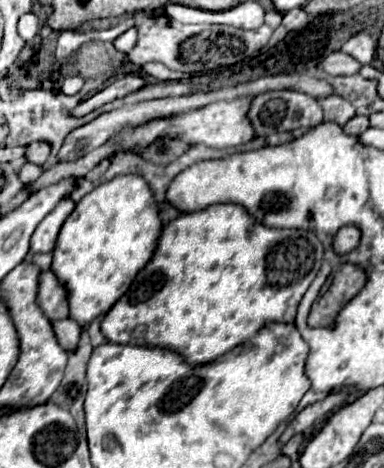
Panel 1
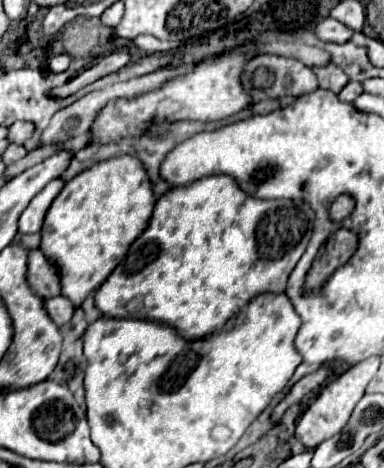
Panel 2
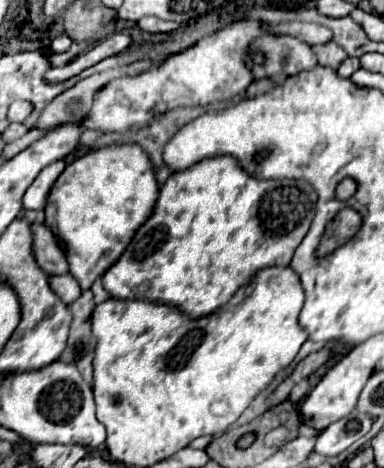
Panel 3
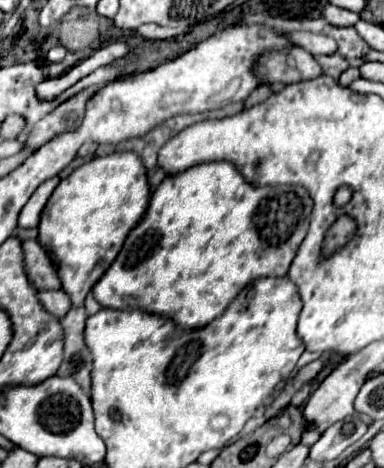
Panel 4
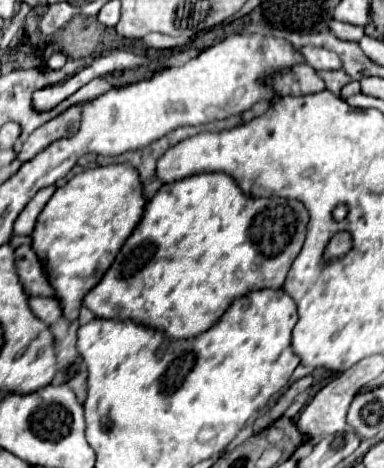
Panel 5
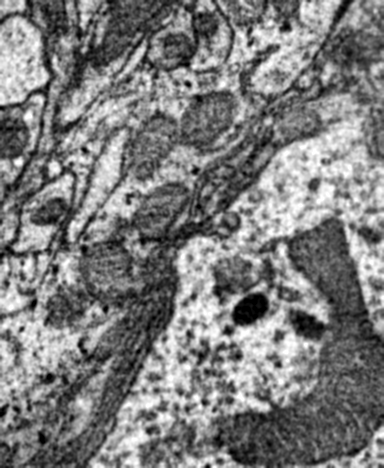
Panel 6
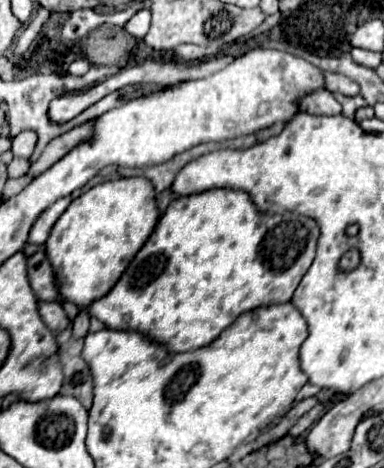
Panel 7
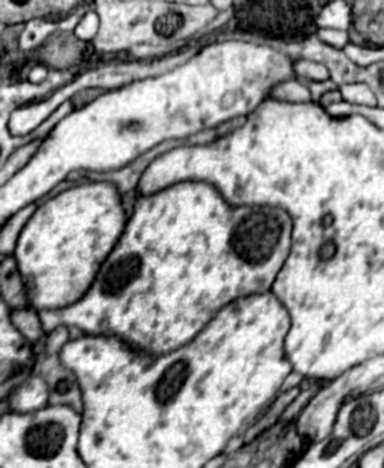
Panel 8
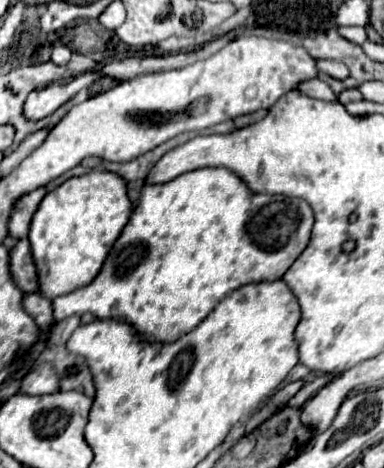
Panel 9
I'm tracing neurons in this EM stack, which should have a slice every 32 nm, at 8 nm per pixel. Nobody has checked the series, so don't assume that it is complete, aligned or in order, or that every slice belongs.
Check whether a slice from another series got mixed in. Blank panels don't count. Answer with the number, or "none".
6

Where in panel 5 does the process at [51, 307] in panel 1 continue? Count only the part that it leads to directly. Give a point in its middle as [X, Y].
[32, 274]

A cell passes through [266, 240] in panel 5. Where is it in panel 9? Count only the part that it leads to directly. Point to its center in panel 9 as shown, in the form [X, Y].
[195, 238]

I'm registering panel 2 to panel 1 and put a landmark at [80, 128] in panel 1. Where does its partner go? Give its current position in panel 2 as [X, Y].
[70, 107]

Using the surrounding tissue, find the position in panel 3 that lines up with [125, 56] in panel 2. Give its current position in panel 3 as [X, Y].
[128, 38]

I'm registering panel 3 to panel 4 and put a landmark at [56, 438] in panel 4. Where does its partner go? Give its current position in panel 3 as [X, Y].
[56, 427]

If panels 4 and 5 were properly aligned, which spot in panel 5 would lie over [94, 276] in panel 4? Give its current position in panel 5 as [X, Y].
[90, 285]

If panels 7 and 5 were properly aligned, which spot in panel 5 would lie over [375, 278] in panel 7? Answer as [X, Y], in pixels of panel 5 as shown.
[365, 261]

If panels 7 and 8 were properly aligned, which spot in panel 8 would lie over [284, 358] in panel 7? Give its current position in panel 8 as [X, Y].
[268, 349]

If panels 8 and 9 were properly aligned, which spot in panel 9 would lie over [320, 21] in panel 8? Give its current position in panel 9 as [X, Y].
[337, 17]

